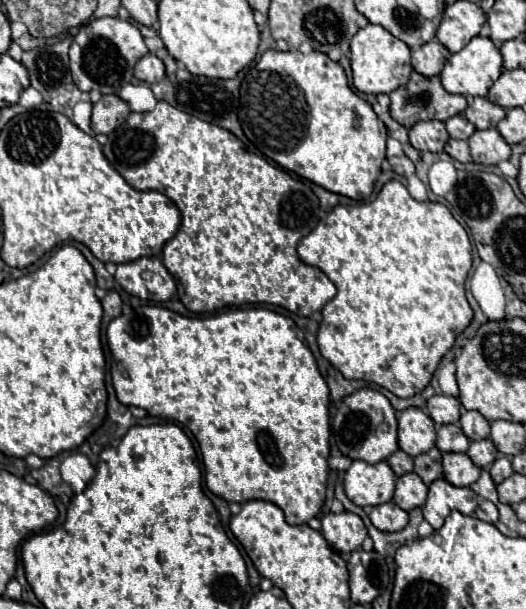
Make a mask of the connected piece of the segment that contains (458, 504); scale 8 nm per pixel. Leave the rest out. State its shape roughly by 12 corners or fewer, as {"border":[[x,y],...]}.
{"border":[[444,478],[428,486],[424,520],[438,530],[452,510],[472,514],[478,506],[470,488]]}

